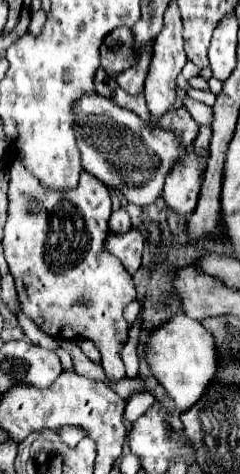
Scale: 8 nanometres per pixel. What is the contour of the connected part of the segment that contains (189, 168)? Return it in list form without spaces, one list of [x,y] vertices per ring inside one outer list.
[[[191,149],[189,155],[183,159],[181,167],[175,167],[167,175],[161,197],[171,211],[179,215],[193,213],[199,199],[201,183],[203,183],[203,177],[201,177],[203,165],[205,165],[205,159],[199,159],[197,153]]]

